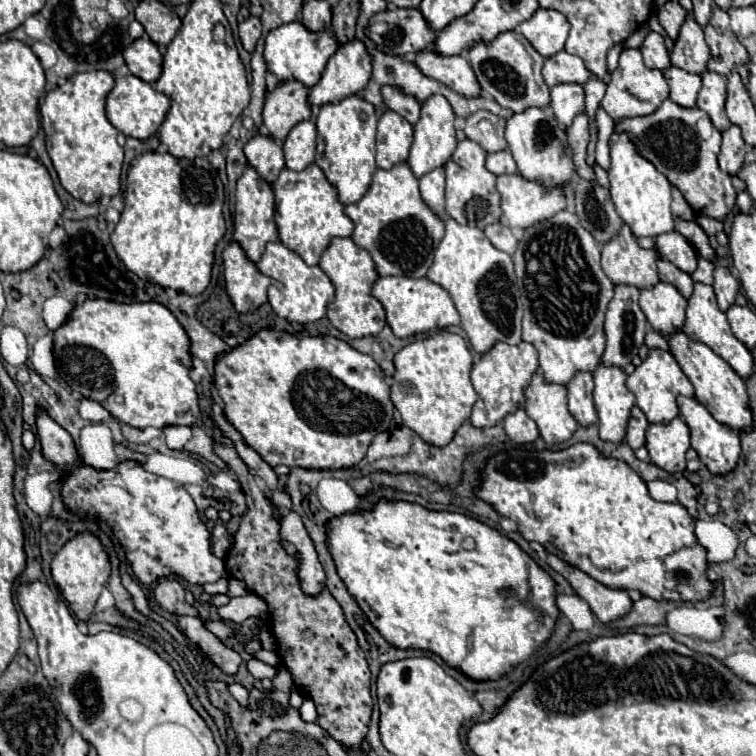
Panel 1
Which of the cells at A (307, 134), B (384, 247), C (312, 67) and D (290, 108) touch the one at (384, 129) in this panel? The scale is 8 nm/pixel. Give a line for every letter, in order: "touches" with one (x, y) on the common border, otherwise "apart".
A: apart
B: touches (391, 166)
C: apart
D: apart

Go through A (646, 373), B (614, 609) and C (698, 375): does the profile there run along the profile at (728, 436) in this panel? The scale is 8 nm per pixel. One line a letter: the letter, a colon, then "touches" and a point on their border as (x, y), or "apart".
A: touches (676, 401)
B: apart
C: touches (713, 416)

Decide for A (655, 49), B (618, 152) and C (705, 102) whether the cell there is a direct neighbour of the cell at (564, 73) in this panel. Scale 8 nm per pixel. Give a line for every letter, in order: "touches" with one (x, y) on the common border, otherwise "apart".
A: apart
B: apart
C: apart

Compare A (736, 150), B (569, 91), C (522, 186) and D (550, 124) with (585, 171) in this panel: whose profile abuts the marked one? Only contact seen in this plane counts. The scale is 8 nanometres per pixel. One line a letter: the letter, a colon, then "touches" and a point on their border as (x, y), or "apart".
A: apart
B: touches (573, 118)
C: apart
D: touches (569, 152)

